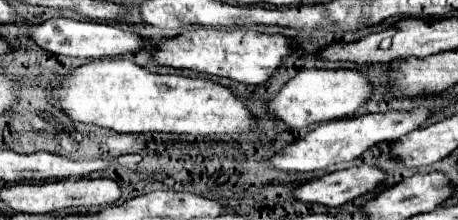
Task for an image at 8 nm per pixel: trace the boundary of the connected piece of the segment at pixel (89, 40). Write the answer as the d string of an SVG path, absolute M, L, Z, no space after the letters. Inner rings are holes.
M66 17L48 19L40 25L32 25L28 29L28 37L34 39L34 43L54 55L68 55L68 57L82 57L82 59L102 59L102 57L116 57L138 51L144 41L130 33L120 29L118 25L104 25L104 23L92 23L92 21L74 21Z

